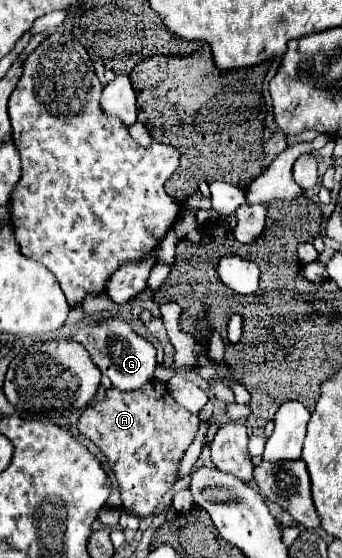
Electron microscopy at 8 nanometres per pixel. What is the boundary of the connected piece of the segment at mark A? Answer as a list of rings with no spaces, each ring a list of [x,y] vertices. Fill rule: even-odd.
[[[149,381],[135,391],[109,389],[105,399],[89,405],[79,417],[79,433],[93,441],[115,471],[123,507],[135,515],[151,515],[159,499],[173,487],[177,461],[193,441],[199,417],[185,411],[169,395],[165,383]]]

